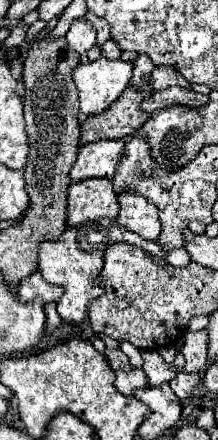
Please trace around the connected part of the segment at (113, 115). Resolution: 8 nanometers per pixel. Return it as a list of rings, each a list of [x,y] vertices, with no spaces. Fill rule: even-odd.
[[[125,88],[125,92],[119,96],[117,102],[113,102],[101,116],[89,116],[81,124],[81,144],[97,142],[101,138],[105,140],[117,140],[127,138],[131,132],[137,132],[145,120],[149,120],[149,114],[141,112],[141,100],[151,94],[151,88],[147,90],[135,90]]]

